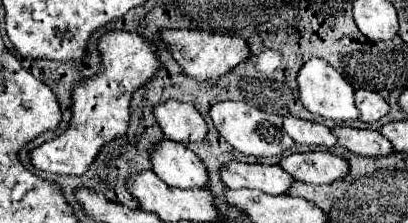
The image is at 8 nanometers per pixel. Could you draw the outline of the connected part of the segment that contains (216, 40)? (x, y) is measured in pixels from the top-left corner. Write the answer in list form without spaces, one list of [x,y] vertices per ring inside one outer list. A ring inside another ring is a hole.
[[[163,29],[159,31],[159,37],[167,45],[171,57],[179,63],[181,71],[193,79],[219,79],[249,55],[247,43],[233,35],[213,35],[195,29]]]

